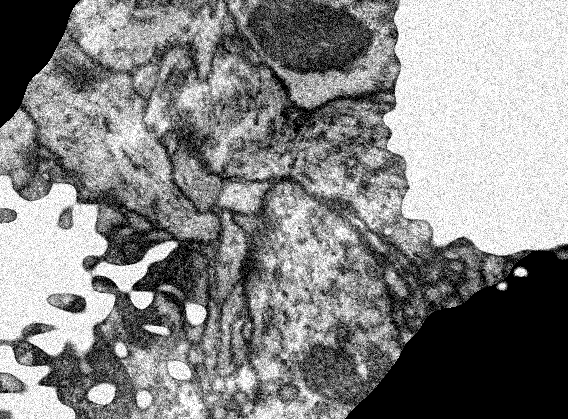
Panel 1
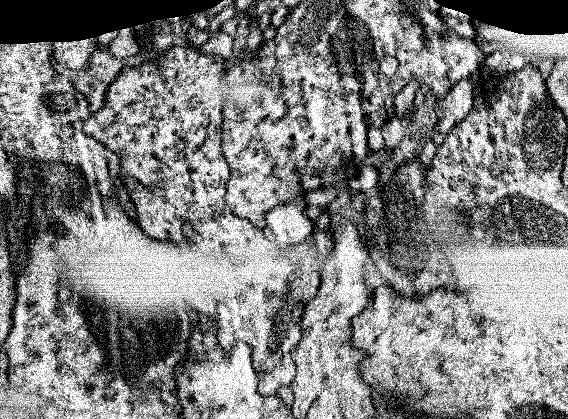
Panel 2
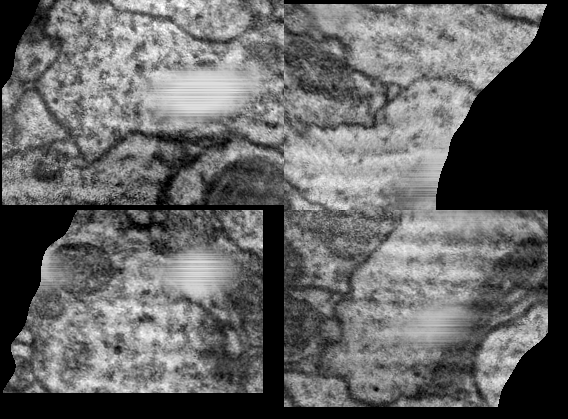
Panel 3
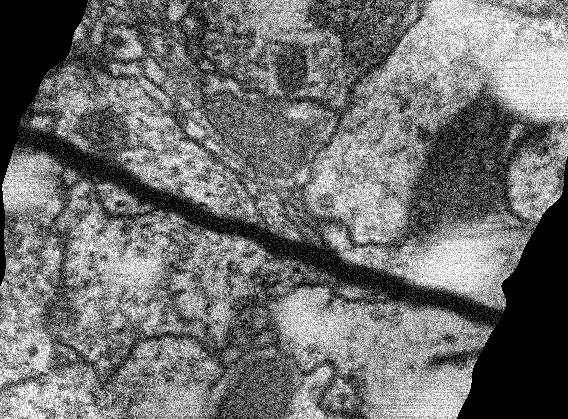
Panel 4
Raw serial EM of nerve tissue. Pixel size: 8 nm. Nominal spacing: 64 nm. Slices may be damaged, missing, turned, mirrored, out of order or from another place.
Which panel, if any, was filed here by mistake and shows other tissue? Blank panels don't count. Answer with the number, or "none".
none

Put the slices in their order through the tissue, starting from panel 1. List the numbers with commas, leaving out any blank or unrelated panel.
1, 2, 3, 4

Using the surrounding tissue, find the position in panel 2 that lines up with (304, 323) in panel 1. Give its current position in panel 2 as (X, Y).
(336, 92)

